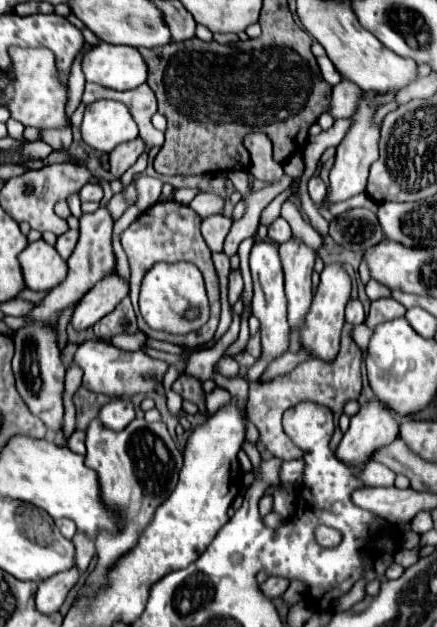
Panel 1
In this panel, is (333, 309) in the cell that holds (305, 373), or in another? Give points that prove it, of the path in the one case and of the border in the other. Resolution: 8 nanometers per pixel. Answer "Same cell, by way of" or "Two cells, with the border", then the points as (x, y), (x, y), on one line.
Two cells, with the border (313, 357), (325, 361), (333, 360), (334, 358), (336, 358), (341, 344), (341, 335), (346, 322)

